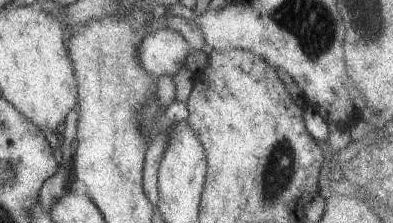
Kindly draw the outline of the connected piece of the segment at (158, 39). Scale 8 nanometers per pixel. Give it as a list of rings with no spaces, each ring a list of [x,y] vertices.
[[[170,29],[146,34],[137,47],[139,64],[152,76],[173,76],[190,53],[186,40]]]

